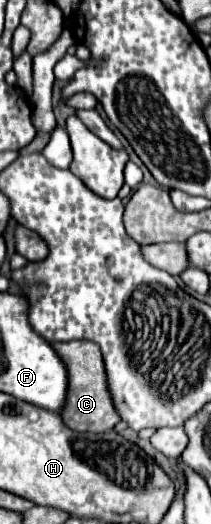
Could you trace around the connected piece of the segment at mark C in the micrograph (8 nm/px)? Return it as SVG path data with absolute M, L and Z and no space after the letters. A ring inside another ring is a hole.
M70 340L70 342L52 342L50 344L56 354L66 364L68 372L68 390L66 402L60 412L64 424L74 432L110 432L120 418L116 416L114 404L110 402L110 394L106 390L106 372L102 366L102 354L98 346L90 340Z

